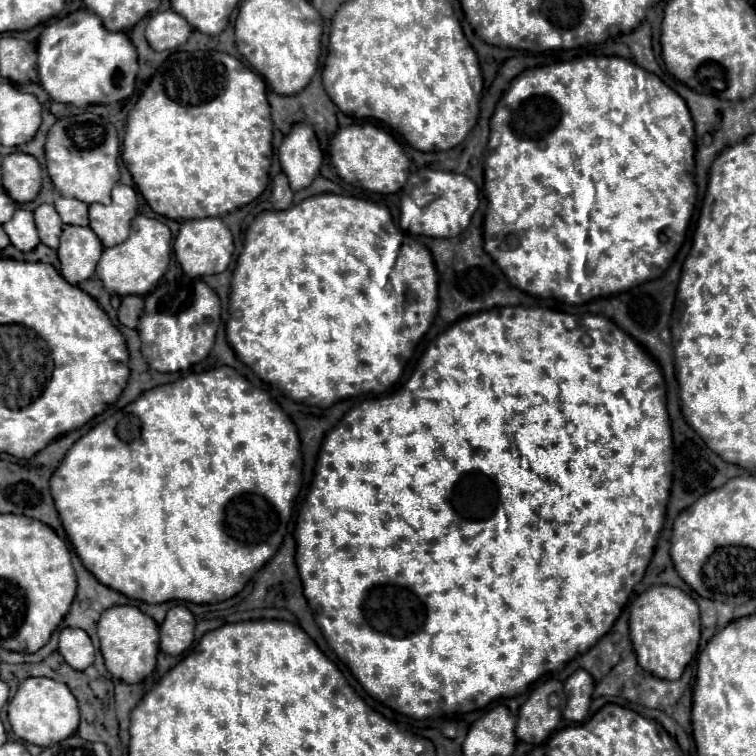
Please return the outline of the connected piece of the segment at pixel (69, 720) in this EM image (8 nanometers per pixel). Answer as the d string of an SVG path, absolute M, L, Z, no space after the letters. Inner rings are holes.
M25 678L9 702L7 712L15 736L37 746L53 746L55 742L75 734L79 726L79 708L75 696L67 684L55 682L51 678Z

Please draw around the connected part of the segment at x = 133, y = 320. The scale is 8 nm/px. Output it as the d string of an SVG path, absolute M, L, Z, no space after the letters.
M125 296L119 306L119 322L127 328L137 328L141 310L143 310L143 296Z

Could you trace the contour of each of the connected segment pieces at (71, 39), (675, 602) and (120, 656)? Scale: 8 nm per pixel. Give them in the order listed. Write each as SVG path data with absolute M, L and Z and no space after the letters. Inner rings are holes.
M77 10L48 24L37 44L39 84L55 100L85 108L89 104L115 104L135 88L137 52L127 34L109 32L97 14Z
M653 586L631 604L629 634L637 662L643 670L663 680L677 680L699 648L699 606L689 594L679 588Z
M113 606L105 610L97 624L97 634L101 640L101 654L105 658L105 666L109 674L113 674L115 678L127 684L137 684L153 672L159 652L159 626L153 618L143 614L139 608Z

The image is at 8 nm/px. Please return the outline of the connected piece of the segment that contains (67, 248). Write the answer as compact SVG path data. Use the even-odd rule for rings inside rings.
M65 226L61 234L61 244L57 248L63 278L71 284L79 284L91 278L101 258L101 252L103 244L91 228Z

